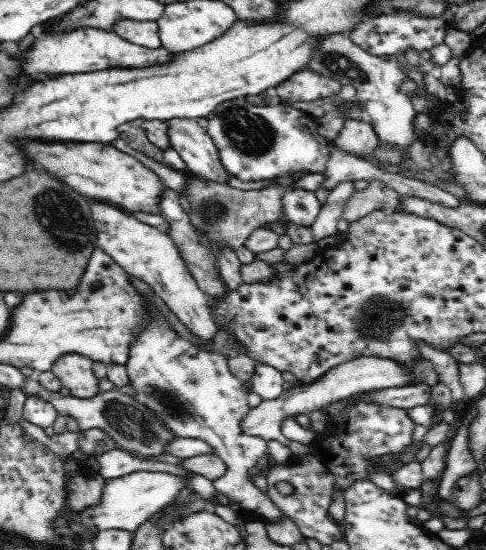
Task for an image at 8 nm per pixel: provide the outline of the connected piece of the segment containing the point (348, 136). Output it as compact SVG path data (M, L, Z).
M367 119L346 120L338 137L333 140L333 147L362 160L377 159L376 151L379 147L378 137Z

